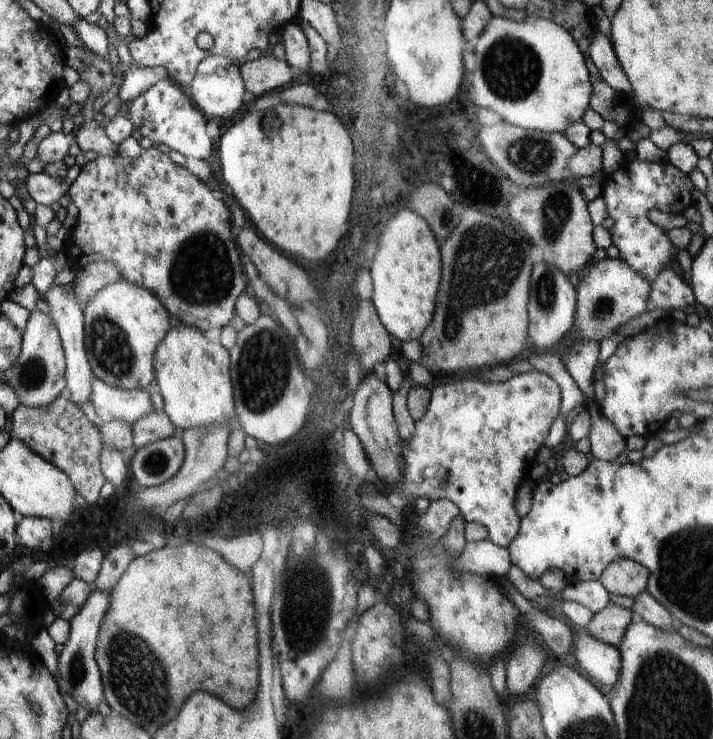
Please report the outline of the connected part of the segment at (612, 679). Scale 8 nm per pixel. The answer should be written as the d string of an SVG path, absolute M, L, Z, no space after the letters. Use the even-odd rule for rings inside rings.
M590 633L575 636L572 654L578 664L600 684L614 686L621 673L621 654L616 647L604 644Z

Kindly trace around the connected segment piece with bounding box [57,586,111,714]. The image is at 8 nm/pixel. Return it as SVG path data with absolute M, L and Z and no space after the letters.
M93 586L82 608L69 620L69 639L58 657L60 680L57 683L62 691L70 694L78 704L88 703L91 707L91 714L97 712L98 703L100 700L104 700L101 672L95 659L95 650L99 630L104 615L110 608L110 603L111 591L101 591L94 589Z

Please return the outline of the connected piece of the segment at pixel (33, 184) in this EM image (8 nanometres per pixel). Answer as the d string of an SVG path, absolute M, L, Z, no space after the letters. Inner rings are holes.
M45 173L29 174L25 180L27 194L32 200L35 200L37 204L49 206L52 203L58 204L60 198L67 194L68 186L65 183L64 178L58 176L49 176Z

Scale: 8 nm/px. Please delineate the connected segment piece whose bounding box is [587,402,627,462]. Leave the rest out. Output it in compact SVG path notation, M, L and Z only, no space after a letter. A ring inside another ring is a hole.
M597 402L587 406L592 428L587 437L591 444L591 453L596 459L612 462L622 452L627 453L626 439L614 428L614 425L601 413Z

